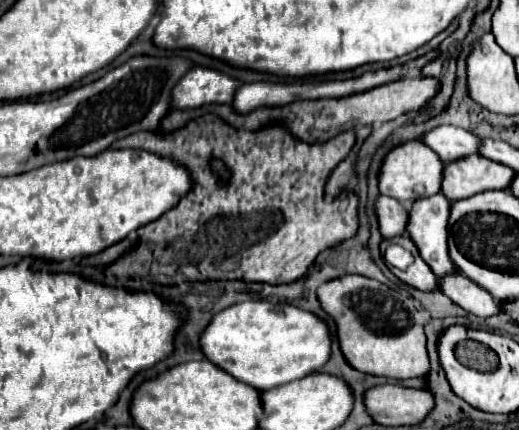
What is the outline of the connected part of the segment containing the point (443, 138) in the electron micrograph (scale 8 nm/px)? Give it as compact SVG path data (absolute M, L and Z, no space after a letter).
M437 126L435 130L425 132L419 142L431 146L431 150L435 150L443 162L451 162L467 154L477 154L479 146L477 136L467 130L459 130L457 126Z

